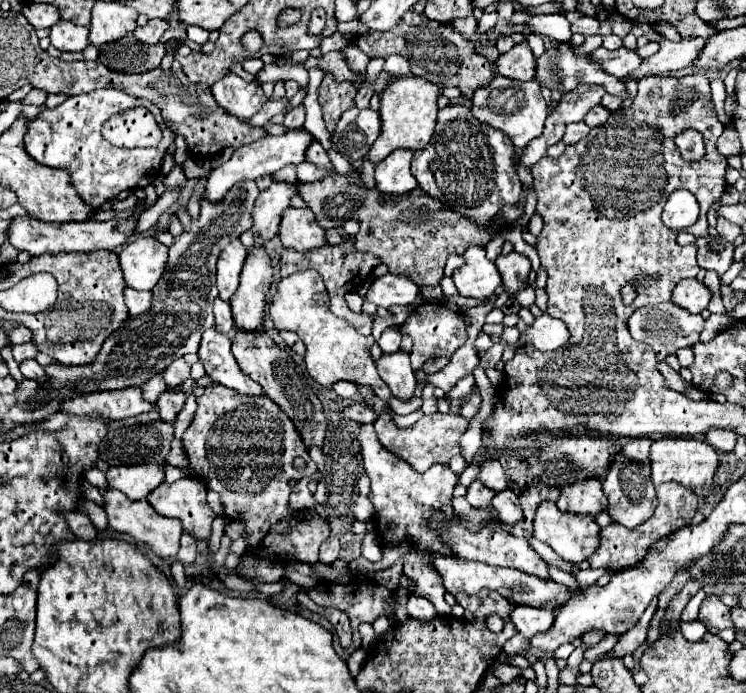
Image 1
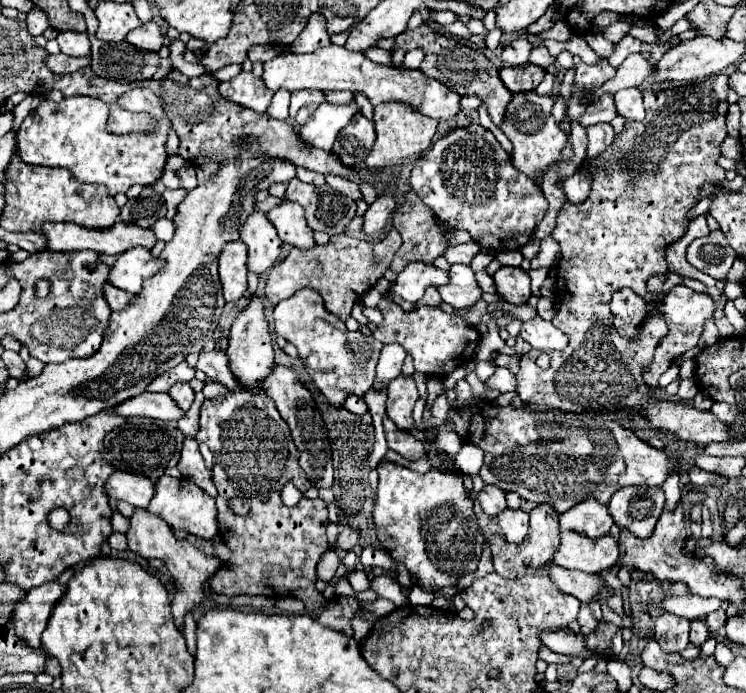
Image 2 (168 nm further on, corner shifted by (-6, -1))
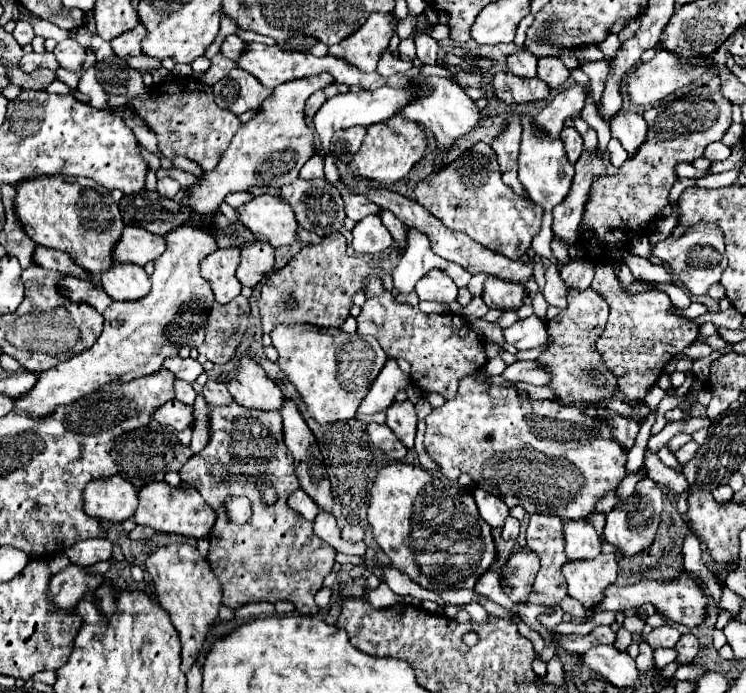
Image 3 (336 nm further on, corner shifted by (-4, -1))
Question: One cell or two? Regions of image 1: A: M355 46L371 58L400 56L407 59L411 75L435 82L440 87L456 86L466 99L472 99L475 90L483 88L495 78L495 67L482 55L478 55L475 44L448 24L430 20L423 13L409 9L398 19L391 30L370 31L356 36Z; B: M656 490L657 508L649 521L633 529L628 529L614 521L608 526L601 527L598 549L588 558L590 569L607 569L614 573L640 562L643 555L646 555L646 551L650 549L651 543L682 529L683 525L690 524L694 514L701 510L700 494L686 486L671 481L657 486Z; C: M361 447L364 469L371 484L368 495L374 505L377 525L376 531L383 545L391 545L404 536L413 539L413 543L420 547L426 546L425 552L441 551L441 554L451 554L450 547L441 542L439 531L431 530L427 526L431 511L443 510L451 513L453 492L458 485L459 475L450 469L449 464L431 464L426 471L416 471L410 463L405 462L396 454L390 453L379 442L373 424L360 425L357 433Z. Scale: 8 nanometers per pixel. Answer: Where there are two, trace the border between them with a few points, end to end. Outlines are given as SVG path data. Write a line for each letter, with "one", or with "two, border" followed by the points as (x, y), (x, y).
A: one
B: one
C: one

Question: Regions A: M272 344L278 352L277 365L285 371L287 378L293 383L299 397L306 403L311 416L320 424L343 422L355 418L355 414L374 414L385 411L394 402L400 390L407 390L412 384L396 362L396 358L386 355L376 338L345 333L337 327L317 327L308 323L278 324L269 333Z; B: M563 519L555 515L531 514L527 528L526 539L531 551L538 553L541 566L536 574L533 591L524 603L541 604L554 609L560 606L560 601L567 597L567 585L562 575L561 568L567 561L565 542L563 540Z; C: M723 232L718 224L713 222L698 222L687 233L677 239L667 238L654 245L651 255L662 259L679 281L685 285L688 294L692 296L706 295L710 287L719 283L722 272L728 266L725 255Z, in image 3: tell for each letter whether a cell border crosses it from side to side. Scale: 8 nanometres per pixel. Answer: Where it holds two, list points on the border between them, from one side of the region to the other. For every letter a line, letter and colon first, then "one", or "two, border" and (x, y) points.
A: two, border (389, 358), (381, 367), (366, 394), (359, 402), (356, 409), (358, 412)
B: one
C: one

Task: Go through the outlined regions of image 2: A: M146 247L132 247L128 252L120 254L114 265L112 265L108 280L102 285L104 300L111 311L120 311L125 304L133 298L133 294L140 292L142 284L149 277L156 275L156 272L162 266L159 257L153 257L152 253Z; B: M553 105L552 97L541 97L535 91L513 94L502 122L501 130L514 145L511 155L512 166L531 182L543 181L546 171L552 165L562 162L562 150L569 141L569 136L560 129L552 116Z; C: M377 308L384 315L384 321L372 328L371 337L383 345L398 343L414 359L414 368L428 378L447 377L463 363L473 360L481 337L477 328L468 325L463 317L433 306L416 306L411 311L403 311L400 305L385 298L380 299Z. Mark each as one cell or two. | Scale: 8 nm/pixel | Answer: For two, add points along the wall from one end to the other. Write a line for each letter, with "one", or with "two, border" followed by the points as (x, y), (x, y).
A: two, border (106, 282), (119, 288), (132, 294)
B: one
C: one

